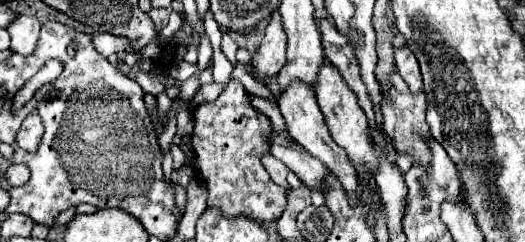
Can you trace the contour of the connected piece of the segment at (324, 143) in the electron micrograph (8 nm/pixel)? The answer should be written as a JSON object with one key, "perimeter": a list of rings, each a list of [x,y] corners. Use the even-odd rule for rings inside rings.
{"perimeter":[[[292,81],[292,85],[288,85],[288,89],[284,89],[284,93],[278,95],[278,107],[286,119],[286,125],[288,125],[288,133],[290,137],[302,145],[308,153],[312,153],[312,157],[320,159],[338,179],[340,183],[344,185],[348,197],[350,197],[350,203],[356,203],[356,191],[358,191],[358,179],[356,179],[356,169],[352,169],[346,153],[342,147],[338,147],[334,143],[334,139],[330,137],[328,133],[328,125],[324,121],[324,115],[320,113],[320,107],[318,107],[318,101],[314,97],[314,91],[308,89],[308,85],[300,85],[298,81]]]}

